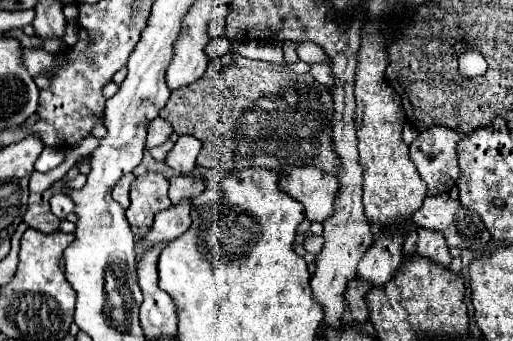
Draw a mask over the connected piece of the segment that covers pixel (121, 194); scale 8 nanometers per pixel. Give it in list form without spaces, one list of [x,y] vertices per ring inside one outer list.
[[[126,174],[126,176],[122,176],[120,180],[118,180],[118,184],[114,186],[114,190],[112,190],[112,196],[114,196],[114,200],[126,210],[128,206],[130,206],[130,198],[128,198],[128,190],[130,190],[130,184],[132,184],[132,180],[134,180],[136,176],[134,174]]]

